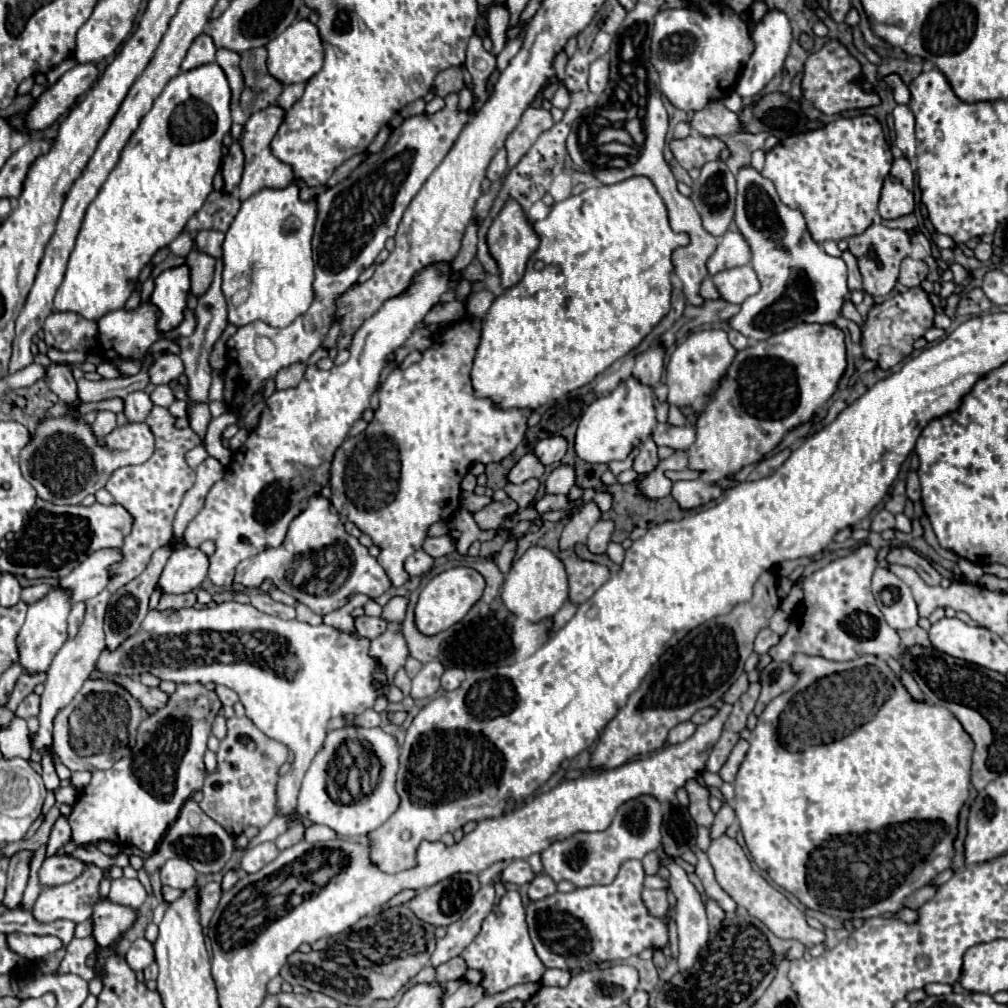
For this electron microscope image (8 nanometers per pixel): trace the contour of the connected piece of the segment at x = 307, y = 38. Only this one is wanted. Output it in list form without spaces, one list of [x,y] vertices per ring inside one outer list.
[[[308,20],[292,22],[280,36],[272,38],[266,44],[266,50],[268,50],[268,60],[266,60],[268,74],[274,76],[284,86],[310,80],[316,72],[320,72],[320,68],[324,64],[324,48],[322,48],[318,28]]]

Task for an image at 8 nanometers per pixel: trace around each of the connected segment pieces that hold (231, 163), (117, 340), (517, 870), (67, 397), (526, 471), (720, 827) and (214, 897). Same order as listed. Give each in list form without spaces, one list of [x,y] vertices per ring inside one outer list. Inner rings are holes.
[[[234,142],[228,148],[228,156],[224,160],[224,168],[222,168],[222,176],[224,176],[224,190],[230,192],[240,184],[242,178],[242,166],[244,166],[244,152],[242,152],[242,144]]]
[[[148,300],[148,302],[142,302],[140,306],[136,306],[134,310],[116,310],[116,312],[108,312],[106,316],[102,316],[98,320],[98,332],[99,337],[97,340],[97,348],[103,348],[109,351],[113,350],[113,356],[122,360],[144,360],[150,346],[154,342],[158,342],[160,338],[168,338],[168,340],[178,340],[182,336],[190,336],[196,328],[196,318],[194,318],[194,312],[190,308],[184,310],[184,320],[180,322],[180,326],[176,326],[174,330],[170,332],[160,332],[156,328],[158,324],[158,318],[160,318],[160,310]]]
[[[512,860],[510,866],[502,872],[502,882],[506,884],[514,884],[514,886],[522,886],[528,884],[536,878],[536,874],[532,872],[528,860]]]
[[[52,362],[46,368],[46,382],[48,382],[50,390],[60,400],[64,400],[66,404],[70,404],[70,406],[80,404],[76,400],[76,380],[72,376],[72,366],[70,364],[56,364],[56,362]]]
[[[530,452],[526,456],[522,456],[522,460],[510,470],[508,474],[508,480],[512,484],[522,484],[526,482],[528,478],[542,478],[544,474],[544,466],[536,460],[536,456]]]
[[[724,804],[718,810],[718,814],[714,818],[714,824],[710,826],[710,838],[720,838],[732,822],[734,822],[734,810],[728,804]]]
[[[208,882],[206,886],[202,886],[198,890],[198,912],[200,912],[200,924],[206,928],[210,918],[212,918],[212,912],[216,910],[216,904],[222,896],[222,890],[220,890],[220,884],[218,882]]]

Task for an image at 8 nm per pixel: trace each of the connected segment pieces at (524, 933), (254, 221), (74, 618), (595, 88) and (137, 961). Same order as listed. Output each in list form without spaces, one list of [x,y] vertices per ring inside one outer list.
[[[508,890],[500,898],[500,902],[492,908],[492,912],[484,918],[480,934],[464,948],[464,952],[460,956],[464,958],[468,968],[480,970],[484,974],[480,984],[482,984],[486,996],[494,996],[516,984],[540,982],[546,966],[536,956],[534,944],[528,936],[526,912],[524,912],[524,904],[520,900],[518,890]]]
[[[296,182],[286,188],[264,188],[242,202],[234,222],[226,232],[222,244],[222,292],[228,302],[228,322],[236,326],[262,320],[268,326],[284,328],[302,316],[314,302],[314,260],[312,260],[312,234],[316,224],[316,200],[302,200]]]
[[[84,602],[80,604],[74,604],[72,610],[70,610],[70,616],[68,616],[68,638],[74,638],[78,634],[78,628],[84,620]]]
[[[598,58],[598,60],[594,60],[590,64],[588,84],[590,84],[590,90],[594,94],[600,94],[606,88],[606,84],[608,84],[608,68],[610,68],[610,64],[604,58]]]
[[[146,938],[134,940],[126,954],[126,962],[134,972],[144,970],[146,966],[150,966],[154,962],[154,946]]]

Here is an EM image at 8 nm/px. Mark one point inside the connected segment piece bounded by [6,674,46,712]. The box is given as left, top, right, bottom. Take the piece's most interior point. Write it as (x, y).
(25, 684)

